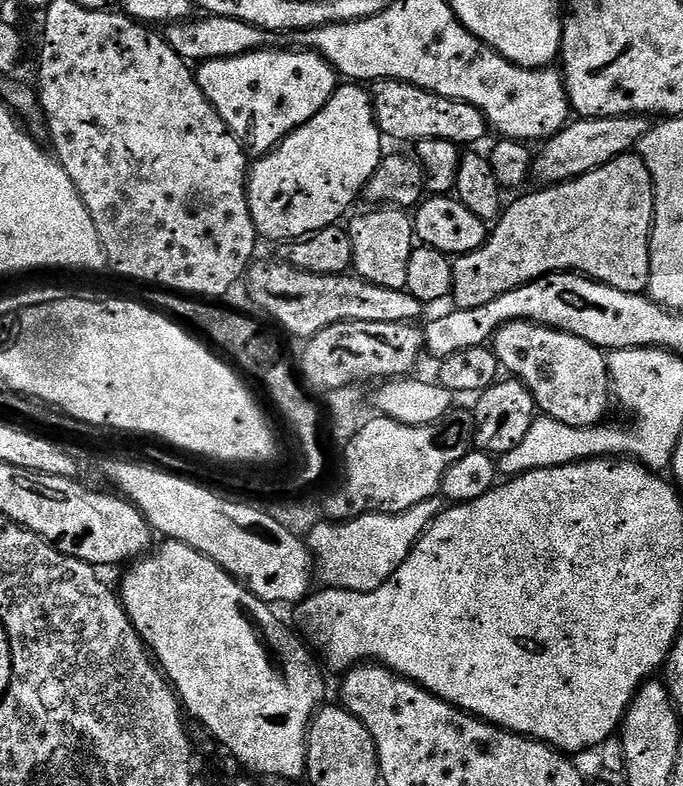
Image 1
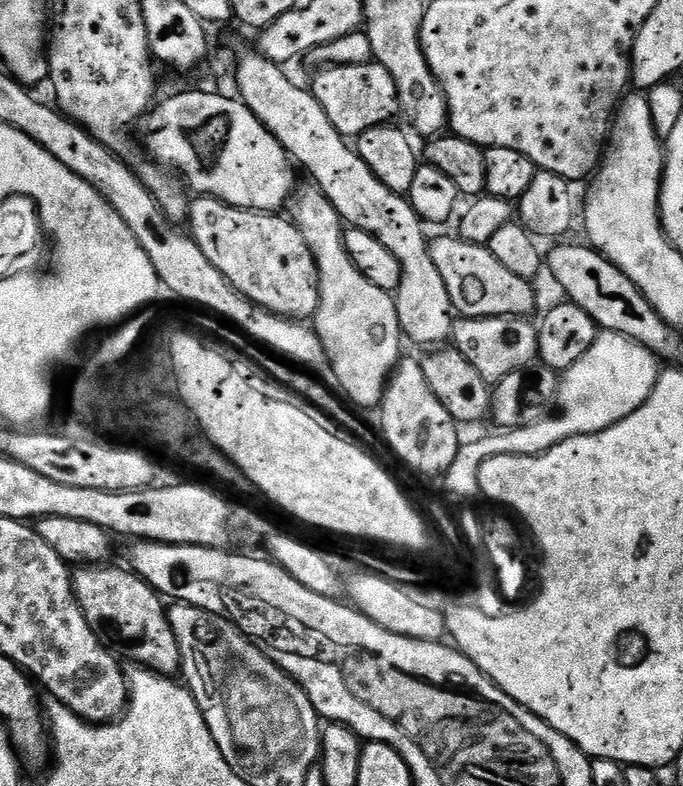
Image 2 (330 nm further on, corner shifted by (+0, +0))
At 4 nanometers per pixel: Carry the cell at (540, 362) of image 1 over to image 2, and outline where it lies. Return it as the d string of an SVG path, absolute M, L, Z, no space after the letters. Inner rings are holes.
M459 235L440 236L428 245L430 258L446 282L446 294L450 294L453 309L460 316L490 318L491 316L533 315L536 308L536 292L529 281L518 278L518 274L506 270L488 247L460 239Z

